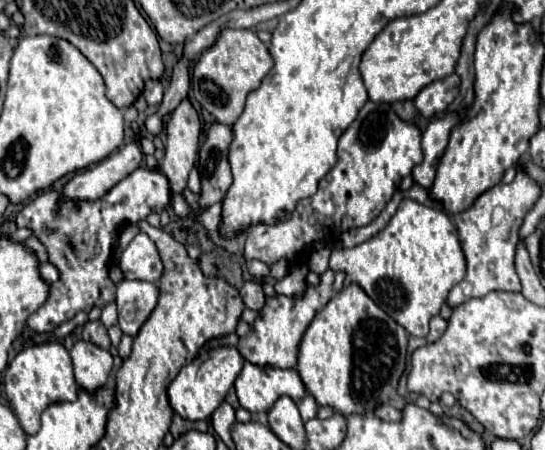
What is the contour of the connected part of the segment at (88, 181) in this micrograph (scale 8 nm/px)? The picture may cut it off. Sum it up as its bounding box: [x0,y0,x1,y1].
[61,139,143,205]

